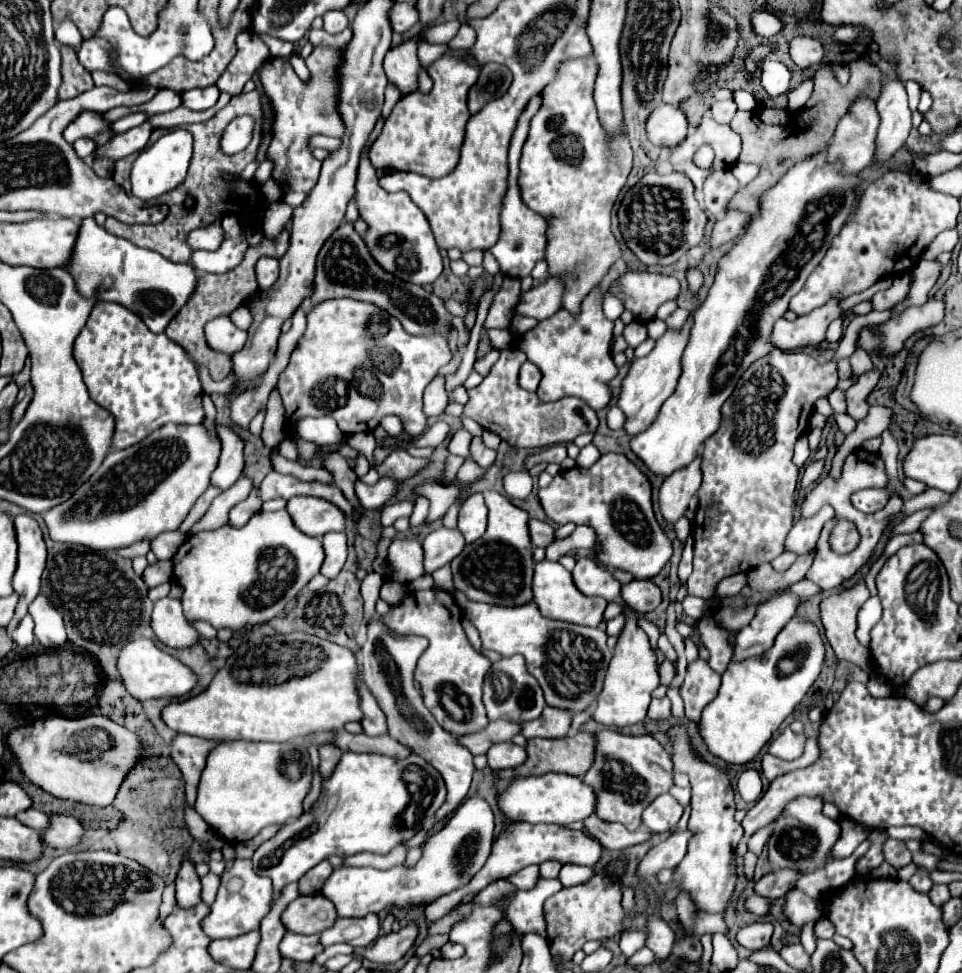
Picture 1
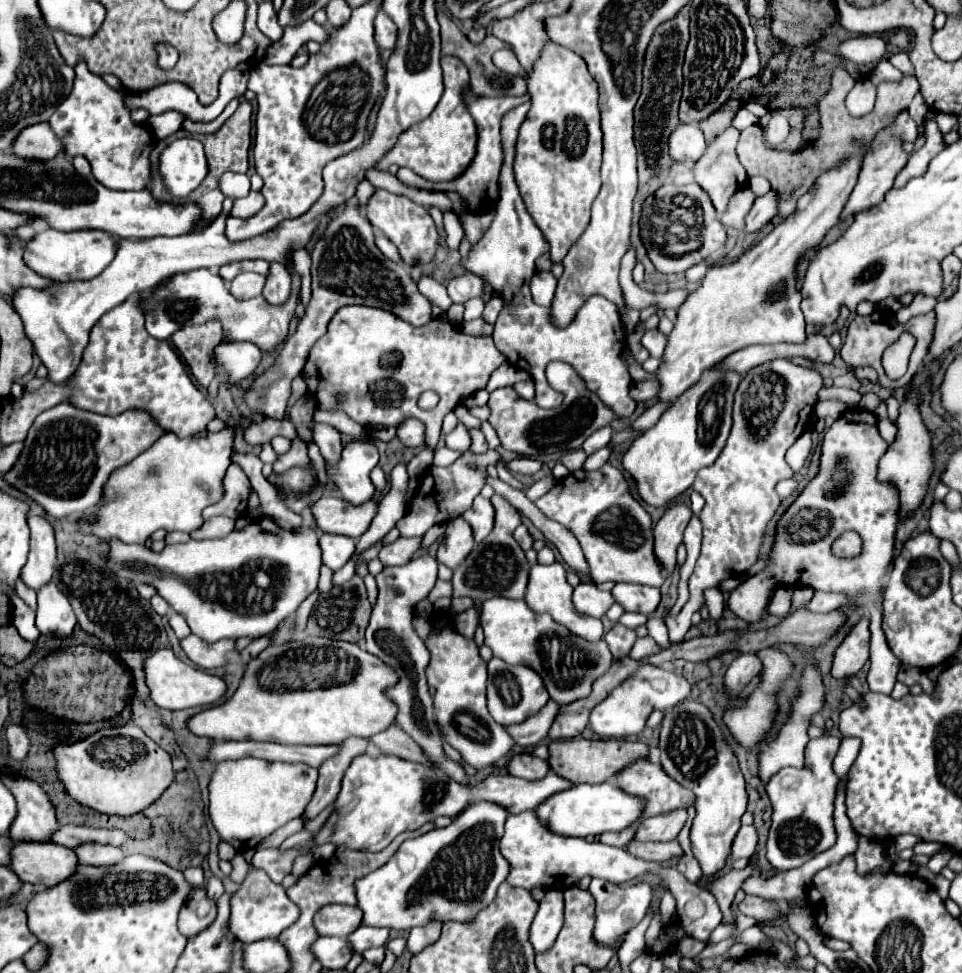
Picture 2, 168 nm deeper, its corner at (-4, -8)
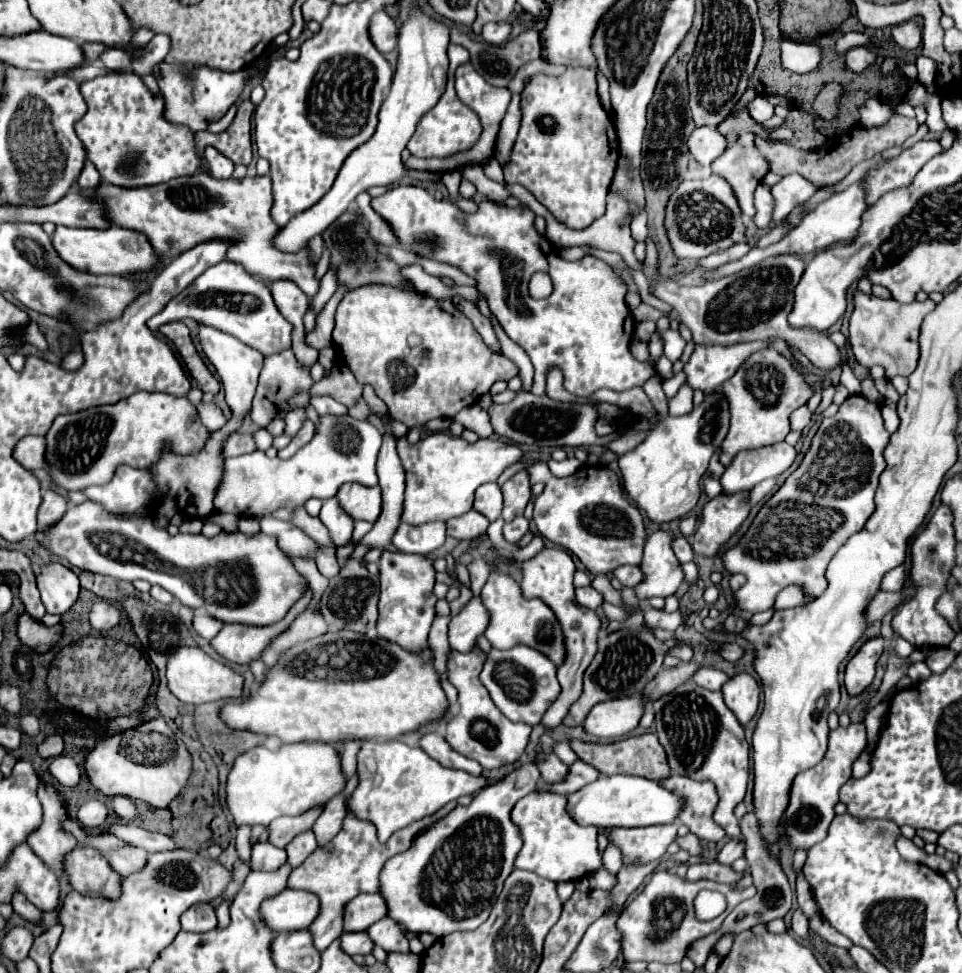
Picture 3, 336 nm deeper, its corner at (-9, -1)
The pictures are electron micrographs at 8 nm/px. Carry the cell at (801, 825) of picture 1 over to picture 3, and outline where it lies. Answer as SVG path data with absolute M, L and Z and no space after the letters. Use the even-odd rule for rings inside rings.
M862 722L850 724L848 728L836 728L830 732L826 756L810 770L800 772L790 788L790 800L782 818L782 832L792 850L810 850L822 842L828 834L828 826L834 820L834 806L838 804L838 790L852 776L854 760L866 750L866 730Z

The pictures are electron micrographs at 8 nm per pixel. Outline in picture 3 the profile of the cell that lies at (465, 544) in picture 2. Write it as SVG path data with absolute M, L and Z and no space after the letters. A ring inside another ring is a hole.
M476 510L450 518L446 524L448 524L448 536L452 536L456 540L474 540L488 528L488 520L484 516L480 516L480 512L476 512Z

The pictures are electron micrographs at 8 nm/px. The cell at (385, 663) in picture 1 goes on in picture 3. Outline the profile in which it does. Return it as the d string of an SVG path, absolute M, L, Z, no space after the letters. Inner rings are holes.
M382 552L380 556L380 604L378 604L378 636L404 648L406 652L424 652L428 648L430 624L436 616L432 594L436 582L434 562L422 554Z

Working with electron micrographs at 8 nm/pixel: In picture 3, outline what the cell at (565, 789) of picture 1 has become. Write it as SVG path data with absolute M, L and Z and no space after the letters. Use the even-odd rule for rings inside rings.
M600 776L592 784L580 788L568 796L568 806L572 808L572 818L580 826L596 828L632 828L632 826L652 826L652 824L670 824L676 820L682 800L662 788L658 782L640 778L640 776Z

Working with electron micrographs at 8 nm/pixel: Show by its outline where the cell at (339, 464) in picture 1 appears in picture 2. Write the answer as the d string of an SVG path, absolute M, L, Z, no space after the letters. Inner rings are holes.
M315 423L315 427L313 427L313 441L319 445L321 455L327 461L331 461L331 463L339 461L343 443L341 443L341 433L333 425L329 425L329 423Z

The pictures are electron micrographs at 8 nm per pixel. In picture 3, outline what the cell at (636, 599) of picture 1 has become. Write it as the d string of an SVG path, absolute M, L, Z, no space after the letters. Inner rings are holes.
M620 566L616 568L614 576L620 580L622 586L628 586L628 588L636 588L644 580L644 574L638 566Z

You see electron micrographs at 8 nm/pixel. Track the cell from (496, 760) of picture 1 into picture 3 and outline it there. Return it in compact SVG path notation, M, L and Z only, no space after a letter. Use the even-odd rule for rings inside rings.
M540 754L540 756L536 756L534 764L538 766L542 780L550 782L550 784L560 782L568 772L568 766L562 764L554 754Z

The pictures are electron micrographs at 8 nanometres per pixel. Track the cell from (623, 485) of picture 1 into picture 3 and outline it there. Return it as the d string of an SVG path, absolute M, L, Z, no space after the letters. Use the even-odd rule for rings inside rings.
M540 464L540 480L544 482L544 492L536 498L534 504L534 522L538 526L538 532L548 538L550 542L570 550L572 554L576 554L582 564L592 572L612 572L618 566L624 564L632 564L632 566L640 566L642 562L642 550L644 550L644 542L646 542L646 526L644 526L644 518L640 514L640 510L624 496L624 490L620 486L620 478L616 476L614 470L604 468L604 466L582 466L578 468L574 474L566 476L566 478L556 478L550 474L548 468L544 468L544 464Z

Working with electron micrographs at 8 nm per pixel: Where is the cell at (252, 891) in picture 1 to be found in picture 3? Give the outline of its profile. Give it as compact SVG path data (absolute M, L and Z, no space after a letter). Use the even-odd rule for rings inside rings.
M284 888L260 904L260 918L272 932L304 930L316 918L320 902L312 892Z

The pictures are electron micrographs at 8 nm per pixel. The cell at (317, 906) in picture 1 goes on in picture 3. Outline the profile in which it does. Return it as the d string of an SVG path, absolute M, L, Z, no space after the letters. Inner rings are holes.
M360 894L344 906L344 930L346 932L366 930L370 924L374 924L384 916L386 916L386 904L382 910L380 894Z

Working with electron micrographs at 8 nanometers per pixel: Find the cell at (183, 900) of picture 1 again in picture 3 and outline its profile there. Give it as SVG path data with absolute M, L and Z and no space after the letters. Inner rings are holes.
M202 902L202 904L196 904L194 908L188 908L180 918L180 924L184 932L208 932L216 928L218 920L216 920L214 906L208 902Z

